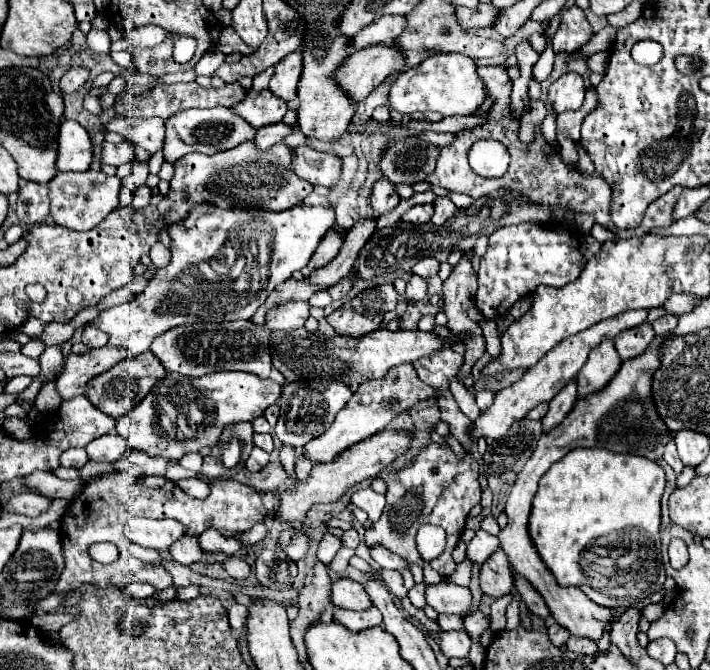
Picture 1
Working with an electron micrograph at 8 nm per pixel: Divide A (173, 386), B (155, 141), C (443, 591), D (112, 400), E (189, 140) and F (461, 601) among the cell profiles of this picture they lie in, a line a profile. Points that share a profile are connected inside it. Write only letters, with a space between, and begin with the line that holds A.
A
B
C F
D
E

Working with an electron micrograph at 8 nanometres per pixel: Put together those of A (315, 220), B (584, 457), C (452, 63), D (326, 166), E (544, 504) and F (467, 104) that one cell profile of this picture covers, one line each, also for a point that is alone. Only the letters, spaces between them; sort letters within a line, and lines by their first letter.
A
B E
C F
D

